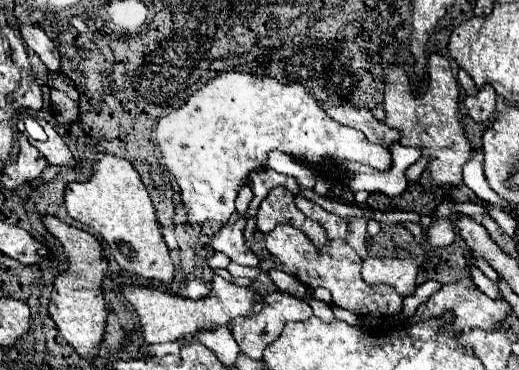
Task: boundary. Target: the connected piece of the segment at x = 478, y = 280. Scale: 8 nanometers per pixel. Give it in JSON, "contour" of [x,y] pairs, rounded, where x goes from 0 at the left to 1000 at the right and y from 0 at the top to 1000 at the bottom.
{"contour":[[[908,716],[906,719],[906,751],[919,770],[919,776],[948,808],[969,805],[961,789],[960,765],[950,762],[938,751],[925,727]]]}

